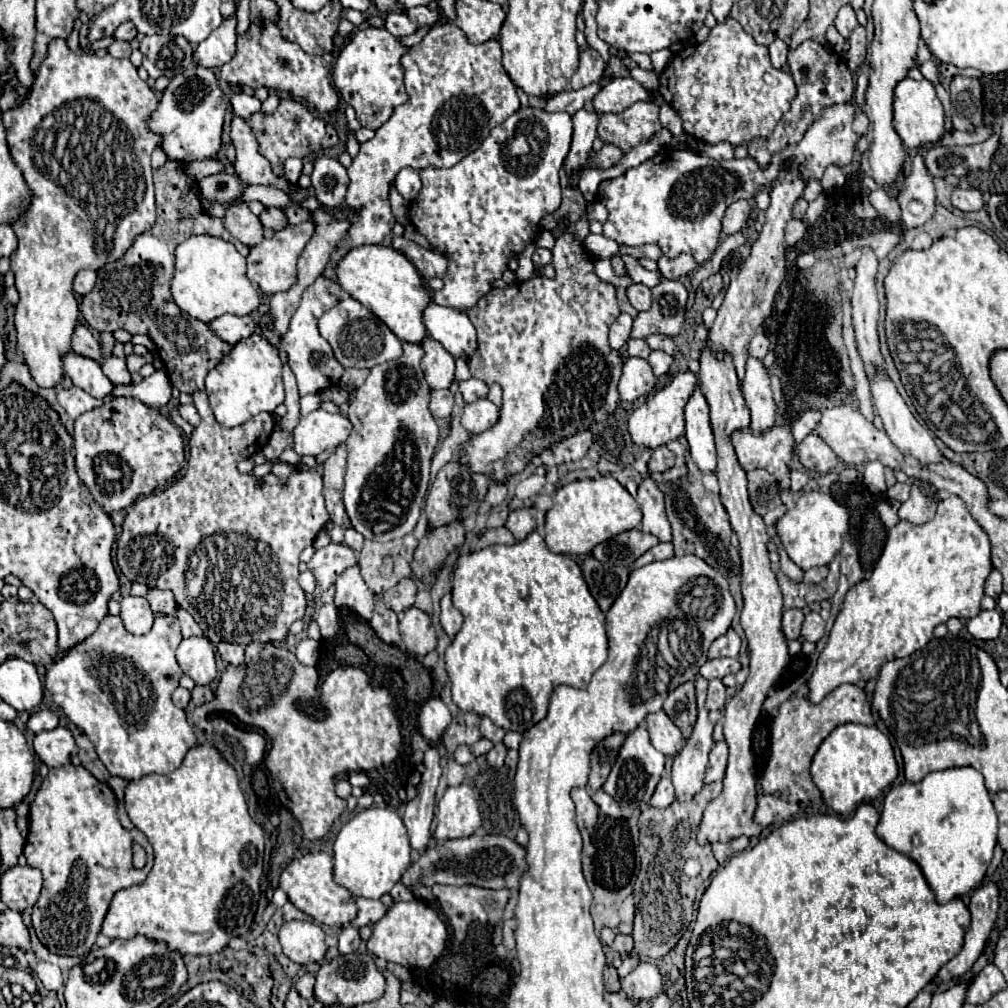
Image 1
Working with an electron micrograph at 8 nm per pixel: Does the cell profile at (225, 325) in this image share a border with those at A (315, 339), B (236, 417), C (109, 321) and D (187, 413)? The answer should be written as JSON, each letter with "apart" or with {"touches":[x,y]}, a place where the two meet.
{"A":"apart","B":{"touches":[246,337]},"C":{"touches":[219,337]},"D":"apart"}

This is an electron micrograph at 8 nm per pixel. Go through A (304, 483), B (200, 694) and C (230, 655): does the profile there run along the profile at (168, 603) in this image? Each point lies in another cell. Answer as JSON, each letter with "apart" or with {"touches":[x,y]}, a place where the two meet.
{"A":{"touches":[170,591]},"B":"apart","C":"apart"}

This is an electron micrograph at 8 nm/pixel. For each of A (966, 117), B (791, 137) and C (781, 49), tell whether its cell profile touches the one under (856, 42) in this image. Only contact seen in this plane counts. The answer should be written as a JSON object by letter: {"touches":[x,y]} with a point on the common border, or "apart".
{"A":"apart","B":{"touches":[847,66]},"C":"apart"}

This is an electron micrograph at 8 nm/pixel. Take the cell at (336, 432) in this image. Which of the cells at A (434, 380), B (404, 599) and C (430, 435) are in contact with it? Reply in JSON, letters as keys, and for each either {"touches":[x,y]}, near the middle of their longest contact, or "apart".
{"A":"apart","B":"apart","C":{"touches":[350,423]}}

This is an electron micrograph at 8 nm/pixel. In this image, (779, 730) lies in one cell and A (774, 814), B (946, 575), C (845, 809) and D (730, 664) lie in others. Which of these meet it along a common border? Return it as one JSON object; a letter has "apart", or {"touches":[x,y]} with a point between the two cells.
{"A":{"touches":[780,797]},"B":{"touches":[830,691]},"C":{"touches":[818,748]},"D":"apart"}

